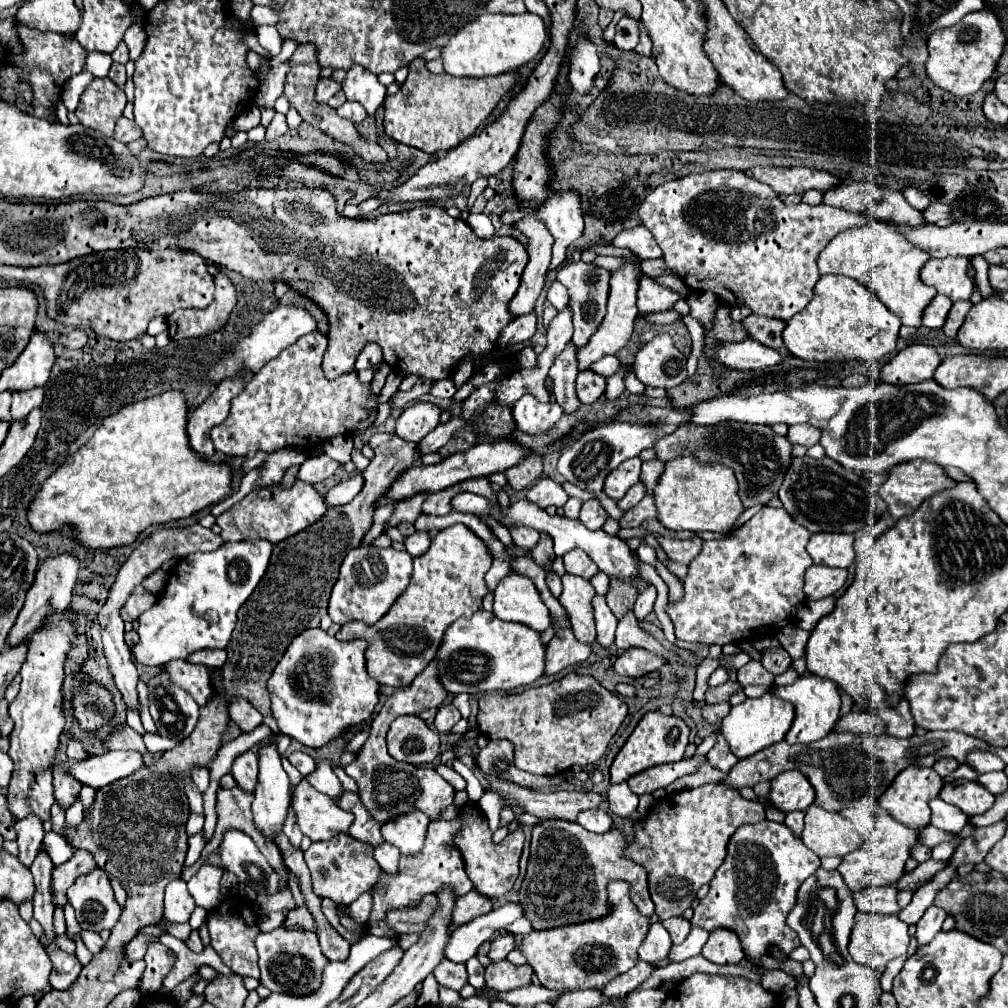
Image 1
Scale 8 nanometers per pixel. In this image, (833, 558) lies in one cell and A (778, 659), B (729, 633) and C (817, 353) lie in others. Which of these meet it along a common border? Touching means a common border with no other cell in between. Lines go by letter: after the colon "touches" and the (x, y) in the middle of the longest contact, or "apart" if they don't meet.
A: apart
B: touches (807, 550)
C: apart

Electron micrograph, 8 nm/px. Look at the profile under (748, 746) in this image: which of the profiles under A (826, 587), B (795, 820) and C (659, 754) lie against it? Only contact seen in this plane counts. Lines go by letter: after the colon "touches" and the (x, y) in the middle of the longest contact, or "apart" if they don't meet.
A: apart
B: apart
C: apart

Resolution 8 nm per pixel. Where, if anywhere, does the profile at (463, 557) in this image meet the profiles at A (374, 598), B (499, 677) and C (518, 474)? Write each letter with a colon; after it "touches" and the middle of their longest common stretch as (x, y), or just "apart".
A: touches (390, 607)
B: touches (449, 626)
C: apart

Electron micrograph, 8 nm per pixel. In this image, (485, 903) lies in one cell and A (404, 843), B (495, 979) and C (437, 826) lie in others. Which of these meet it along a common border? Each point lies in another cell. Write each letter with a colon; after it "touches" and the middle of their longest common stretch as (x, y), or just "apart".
A: apart
B: apart
C: touches (464, 893)

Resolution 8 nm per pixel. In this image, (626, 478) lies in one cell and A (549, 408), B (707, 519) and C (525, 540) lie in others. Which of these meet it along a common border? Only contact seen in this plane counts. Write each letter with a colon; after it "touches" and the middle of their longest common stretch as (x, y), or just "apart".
A: apart
B: apart
C: apart

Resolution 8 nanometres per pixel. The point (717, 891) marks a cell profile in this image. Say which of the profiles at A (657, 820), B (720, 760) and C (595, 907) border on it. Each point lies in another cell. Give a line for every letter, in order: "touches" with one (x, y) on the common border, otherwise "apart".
A: touches (727, 844)
B: apart
C: apart

